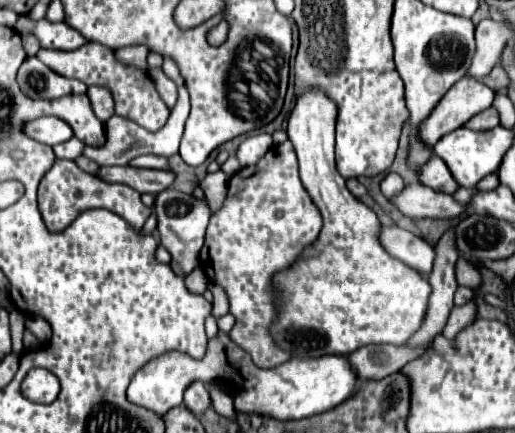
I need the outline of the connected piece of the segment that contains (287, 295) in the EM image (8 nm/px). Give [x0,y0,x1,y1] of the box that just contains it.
[274,87,432,357]

